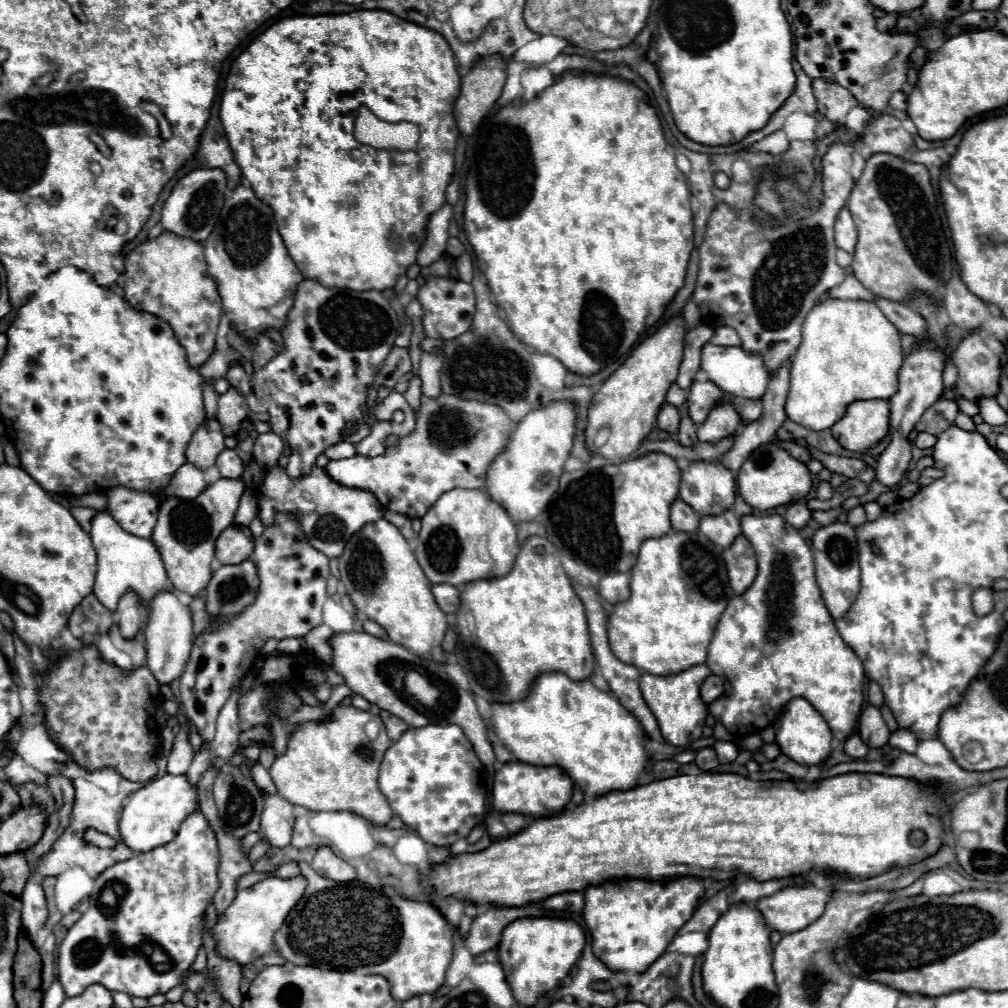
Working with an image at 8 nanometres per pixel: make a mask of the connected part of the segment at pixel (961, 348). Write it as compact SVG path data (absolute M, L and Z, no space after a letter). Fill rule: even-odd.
M972 333L958 343L958 347L952 351L950 363L956 365L958 379L956 379L954 387L944 391L946 399L956 401L958 397L964 397L972 403L978 403L980 397L996 397L998 395L998 391L1000 391L1000 357L982 341L982 337L978 333Z

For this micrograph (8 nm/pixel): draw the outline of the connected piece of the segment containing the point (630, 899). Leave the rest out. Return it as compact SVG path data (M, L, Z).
M694 877L668 881L624 879L620 883L588 887L584 891L584 923L592 935L594 955L612 971L644 973L692 917L702 895L704 883Z

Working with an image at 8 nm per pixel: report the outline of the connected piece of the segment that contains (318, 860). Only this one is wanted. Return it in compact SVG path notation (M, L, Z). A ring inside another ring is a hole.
M320 847L316 851L312 869L338 883L348 883L348 881L356 879L356 869L350 863L346 863L344 859L340 859L338 855L334 855L334 851L330 847Z

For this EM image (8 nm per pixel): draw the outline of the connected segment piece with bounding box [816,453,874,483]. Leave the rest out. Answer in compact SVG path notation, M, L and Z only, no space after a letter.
M818 453L816 459L822 461L824 467L828 467L832 473L842 473L842 475L846 475L850 479L858 479L862 483L872 483L874 481L874 469L868 467L862 459L824 455L824 453Z

